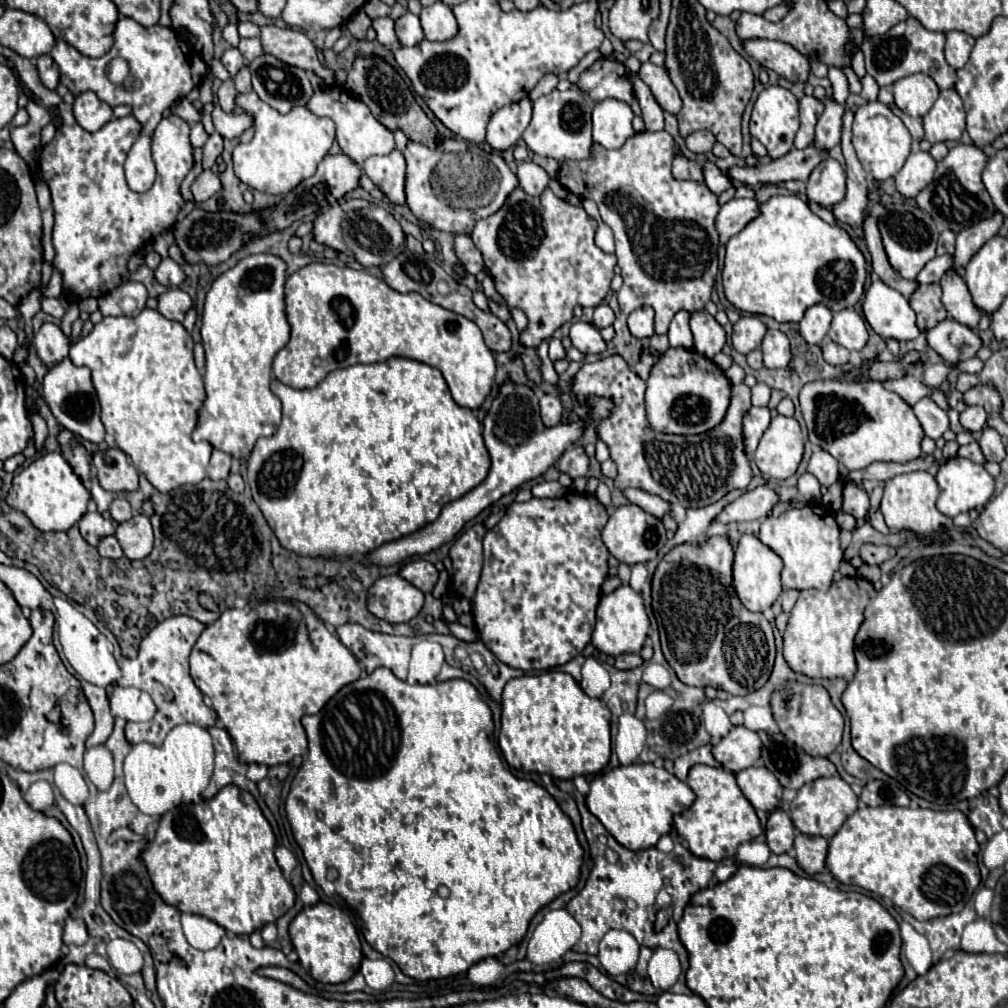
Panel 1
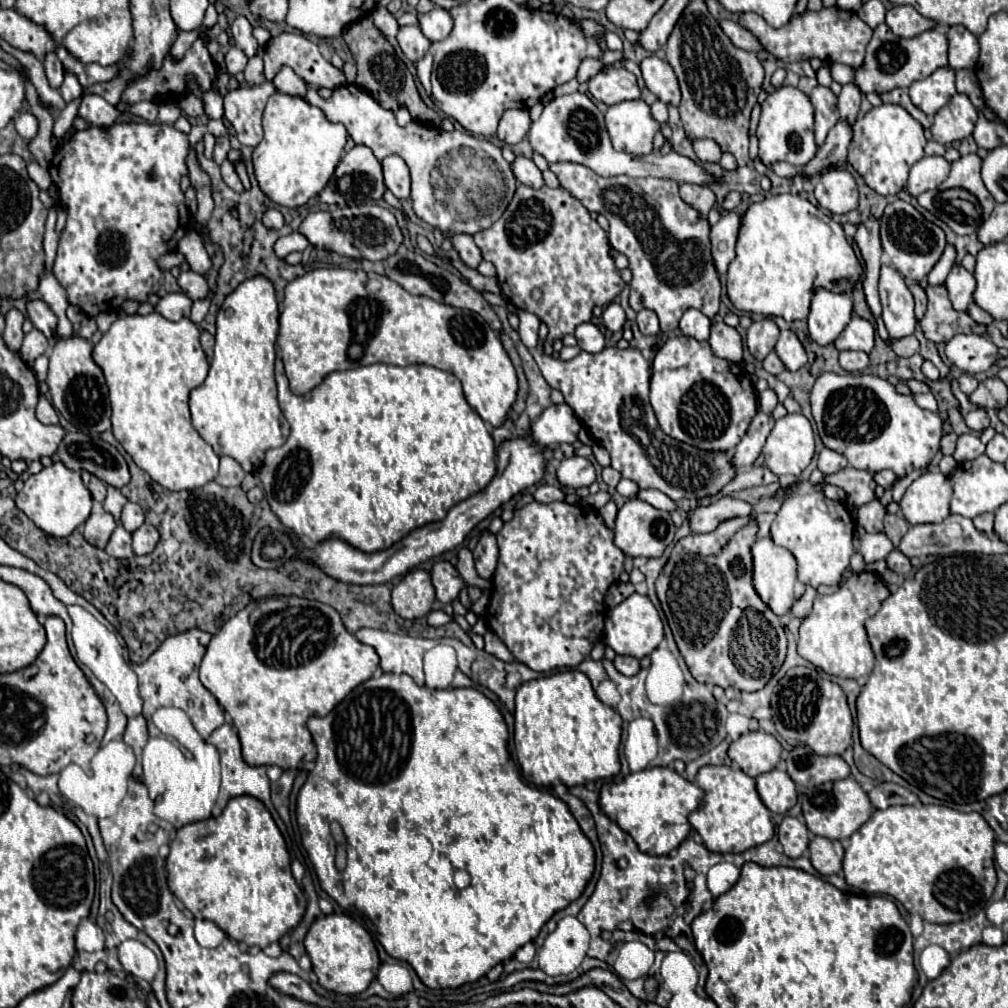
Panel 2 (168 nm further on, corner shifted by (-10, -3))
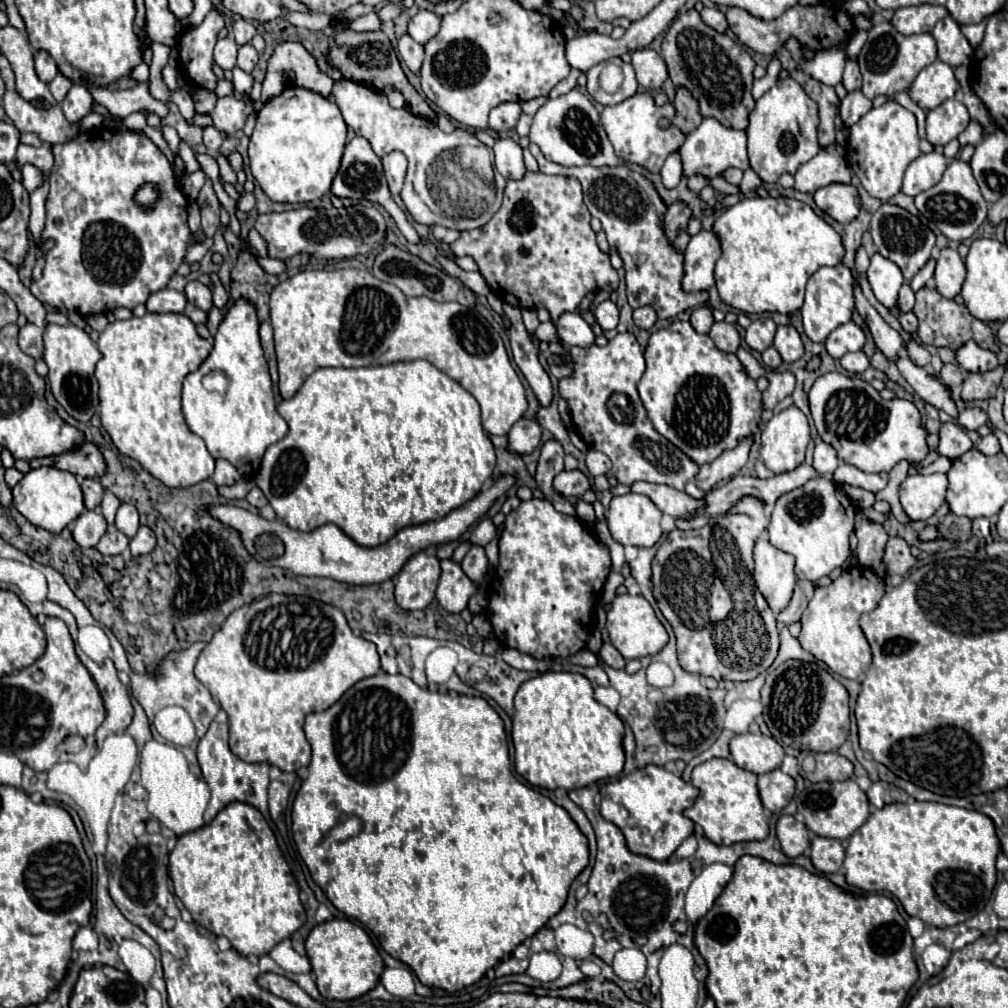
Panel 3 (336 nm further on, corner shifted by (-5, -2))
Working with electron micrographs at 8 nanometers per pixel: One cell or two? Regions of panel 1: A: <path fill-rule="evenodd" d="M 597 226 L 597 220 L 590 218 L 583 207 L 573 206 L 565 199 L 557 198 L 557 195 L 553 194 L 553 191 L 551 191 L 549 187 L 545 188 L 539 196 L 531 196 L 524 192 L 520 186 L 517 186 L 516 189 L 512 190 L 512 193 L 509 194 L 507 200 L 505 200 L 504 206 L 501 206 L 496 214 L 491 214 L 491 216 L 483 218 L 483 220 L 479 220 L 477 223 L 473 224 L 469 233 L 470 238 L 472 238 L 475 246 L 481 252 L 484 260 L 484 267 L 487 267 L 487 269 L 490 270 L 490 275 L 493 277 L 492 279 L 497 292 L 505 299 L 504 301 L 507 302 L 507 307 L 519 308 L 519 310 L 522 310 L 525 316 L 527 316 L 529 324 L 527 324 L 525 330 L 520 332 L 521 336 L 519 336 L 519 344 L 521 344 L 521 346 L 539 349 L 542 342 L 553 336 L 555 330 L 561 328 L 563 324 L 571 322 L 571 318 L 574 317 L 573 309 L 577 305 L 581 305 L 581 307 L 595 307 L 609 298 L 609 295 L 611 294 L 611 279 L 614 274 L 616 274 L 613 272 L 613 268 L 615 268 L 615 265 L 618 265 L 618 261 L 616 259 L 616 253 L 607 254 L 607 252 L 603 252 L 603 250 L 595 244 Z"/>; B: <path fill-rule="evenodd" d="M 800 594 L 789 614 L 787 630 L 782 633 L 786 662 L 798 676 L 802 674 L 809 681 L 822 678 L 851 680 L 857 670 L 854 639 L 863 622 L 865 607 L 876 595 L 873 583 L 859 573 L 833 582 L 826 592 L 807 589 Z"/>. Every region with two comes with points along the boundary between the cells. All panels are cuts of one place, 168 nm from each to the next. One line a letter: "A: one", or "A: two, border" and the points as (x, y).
A: one
B: one

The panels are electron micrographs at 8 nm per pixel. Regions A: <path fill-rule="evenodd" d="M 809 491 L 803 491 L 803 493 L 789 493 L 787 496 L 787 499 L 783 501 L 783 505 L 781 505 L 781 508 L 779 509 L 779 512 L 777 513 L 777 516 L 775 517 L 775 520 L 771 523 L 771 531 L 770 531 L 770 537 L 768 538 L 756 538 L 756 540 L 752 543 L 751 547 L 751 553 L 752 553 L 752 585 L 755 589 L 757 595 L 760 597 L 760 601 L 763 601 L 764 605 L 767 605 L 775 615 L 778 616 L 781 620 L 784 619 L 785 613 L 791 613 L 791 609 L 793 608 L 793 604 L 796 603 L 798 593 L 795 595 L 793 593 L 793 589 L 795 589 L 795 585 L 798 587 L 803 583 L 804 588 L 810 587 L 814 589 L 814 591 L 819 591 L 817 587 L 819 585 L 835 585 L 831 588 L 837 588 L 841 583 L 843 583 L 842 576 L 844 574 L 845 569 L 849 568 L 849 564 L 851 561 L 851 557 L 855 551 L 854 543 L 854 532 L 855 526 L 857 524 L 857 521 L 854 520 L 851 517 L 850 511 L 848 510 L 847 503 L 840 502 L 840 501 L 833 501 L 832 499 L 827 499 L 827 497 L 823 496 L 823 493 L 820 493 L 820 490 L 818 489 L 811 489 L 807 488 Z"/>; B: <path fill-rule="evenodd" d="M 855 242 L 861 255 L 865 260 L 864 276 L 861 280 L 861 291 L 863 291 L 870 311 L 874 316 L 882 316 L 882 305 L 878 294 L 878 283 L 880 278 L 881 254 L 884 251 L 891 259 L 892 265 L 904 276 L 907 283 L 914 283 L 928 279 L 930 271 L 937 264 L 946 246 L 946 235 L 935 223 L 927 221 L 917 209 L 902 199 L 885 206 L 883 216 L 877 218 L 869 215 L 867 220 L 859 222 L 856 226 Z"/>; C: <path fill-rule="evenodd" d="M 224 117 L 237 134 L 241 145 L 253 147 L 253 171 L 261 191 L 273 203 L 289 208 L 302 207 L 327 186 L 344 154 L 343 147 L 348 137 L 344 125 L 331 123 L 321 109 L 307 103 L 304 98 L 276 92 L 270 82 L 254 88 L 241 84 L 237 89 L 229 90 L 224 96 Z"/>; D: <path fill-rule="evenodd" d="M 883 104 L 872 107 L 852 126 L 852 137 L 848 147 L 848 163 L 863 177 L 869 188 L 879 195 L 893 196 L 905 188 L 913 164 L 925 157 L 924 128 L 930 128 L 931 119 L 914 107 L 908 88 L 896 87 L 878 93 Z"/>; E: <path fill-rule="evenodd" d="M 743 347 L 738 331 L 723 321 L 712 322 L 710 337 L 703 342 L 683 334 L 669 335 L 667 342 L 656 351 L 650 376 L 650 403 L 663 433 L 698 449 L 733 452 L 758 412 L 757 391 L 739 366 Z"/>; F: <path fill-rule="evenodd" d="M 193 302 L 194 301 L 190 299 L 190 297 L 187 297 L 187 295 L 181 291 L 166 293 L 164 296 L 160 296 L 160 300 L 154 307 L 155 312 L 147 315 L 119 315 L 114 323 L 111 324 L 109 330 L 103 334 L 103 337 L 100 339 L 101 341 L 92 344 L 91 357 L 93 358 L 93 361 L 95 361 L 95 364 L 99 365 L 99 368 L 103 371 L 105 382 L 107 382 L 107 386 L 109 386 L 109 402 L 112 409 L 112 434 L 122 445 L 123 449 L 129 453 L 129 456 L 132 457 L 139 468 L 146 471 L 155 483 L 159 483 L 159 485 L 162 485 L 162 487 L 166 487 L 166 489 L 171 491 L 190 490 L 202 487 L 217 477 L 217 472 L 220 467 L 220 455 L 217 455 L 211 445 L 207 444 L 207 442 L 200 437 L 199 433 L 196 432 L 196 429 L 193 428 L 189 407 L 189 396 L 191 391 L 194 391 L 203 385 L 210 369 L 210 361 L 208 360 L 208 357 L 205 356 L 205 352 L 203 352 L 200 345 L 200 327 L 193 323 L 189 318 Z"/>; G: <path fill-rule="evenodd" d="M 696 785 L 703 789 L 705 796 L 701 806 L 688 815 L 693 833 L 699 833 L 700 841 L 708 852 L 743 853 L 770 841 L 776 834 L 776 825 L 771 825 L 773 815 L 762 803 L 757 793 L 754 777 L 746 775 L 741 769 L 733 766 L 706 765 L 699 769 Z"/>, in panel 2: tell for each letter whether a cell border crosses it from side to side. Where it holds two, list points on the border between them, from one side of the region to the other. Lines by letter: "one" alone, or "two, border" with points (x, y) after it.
A: two, border (768, 537), (777, 545), (784, 547), (796, 560), (795, 575), (798, 582)
B: two, border (878, 218), (879, 234), (882, 250)
C: two, border (276, 92), (265, 101), (261, 116), (263, 135), (254, 148)
D: two, border (883, 104), (894, 103), (902, 106), (924, 127)
E: two, border (708, 340), (708, 344), (715, 355), (738, 364)
F: two, border (155, 312), (157, 311), (169, 320), (174, 321), (184, 316), (188, 318)
G: one

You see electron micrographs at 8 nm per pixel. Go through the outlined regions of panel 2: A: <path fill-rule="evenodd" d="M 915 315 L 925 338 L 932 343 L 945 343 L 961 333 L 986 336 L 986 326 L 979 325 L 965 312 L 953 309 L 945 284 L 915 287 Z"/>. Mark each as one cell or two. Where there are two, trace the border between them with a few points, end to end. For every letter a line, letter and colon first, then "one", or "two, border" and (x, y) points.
A: two, border (925, 288), (924, 291), (927, 297), (926, 309), (923, 316), (918, 320)

